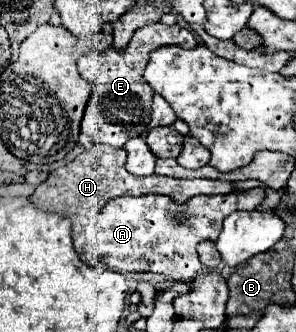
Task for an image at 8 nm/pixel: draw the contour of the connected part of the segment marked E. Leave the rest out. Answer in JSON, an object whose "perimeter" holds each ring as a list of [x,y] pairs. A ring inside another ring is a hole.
{"perimeter":[[[163,22],[149,24],[145,28],[139,28],[129,44],[121,50],[107,48],[105,52],[89,52],[83,54],[77,60],[79,74],[93,84],[93,96],[85,108],[83,120],[81,120],[81,132],[87,134],[93,142],[103,142],[111,146],[125,146],[125,142],[133,136],[141,136],[151,118],[151,98],[153,88],[143,80],[143,68],[149,60],[149,52],[163,46],[163,44],[177,44],[181,48],[195,48],[197,40],[195,36],[181,28],[179,24],[167,26]]]}

